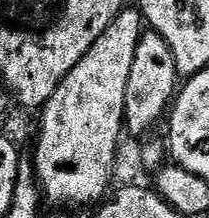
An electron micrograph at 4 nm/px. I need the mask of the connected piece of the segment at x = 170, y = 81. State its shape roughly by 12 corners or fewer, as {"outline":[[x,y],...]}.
{"outline":[[143,32],[128,75],[124,125],[159,128],[180,89],[171,42]]}

